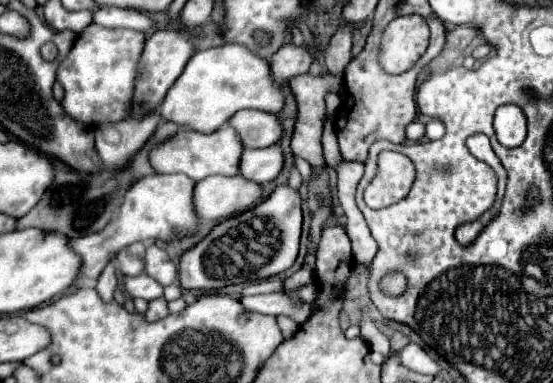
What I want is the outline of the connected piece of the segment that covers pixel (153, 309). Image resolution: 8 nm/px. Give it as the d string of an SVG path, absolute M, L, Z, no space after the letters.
M158 298L158 300L148 302L148 310L144 316L148 322L156 322L156 320L164 318L166 314L168 314L168 302L164 298Z

